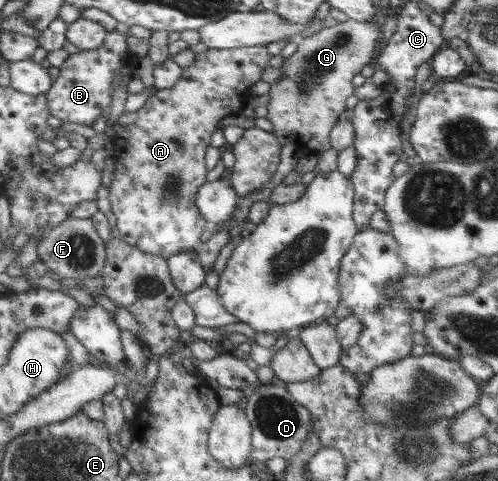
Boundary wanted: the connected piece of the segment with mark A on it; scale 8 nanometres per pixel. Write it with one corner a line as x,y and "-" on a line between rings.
244,46
236,49
200,48
196,62
183,67
183,75
172,87
159,89
136,112
122,113
113,129
122,138
125,150
116,152
114,172
116,180
108,187
111,210
117,218
120,237
132,246
138,246
149,254
170,258
193,249
208,222
195,205
195,194
205,181
204,164
206,147
216,124
229,114
240,114
245,108
250,86
259,80
262,70
268,66
268,52
264,46

